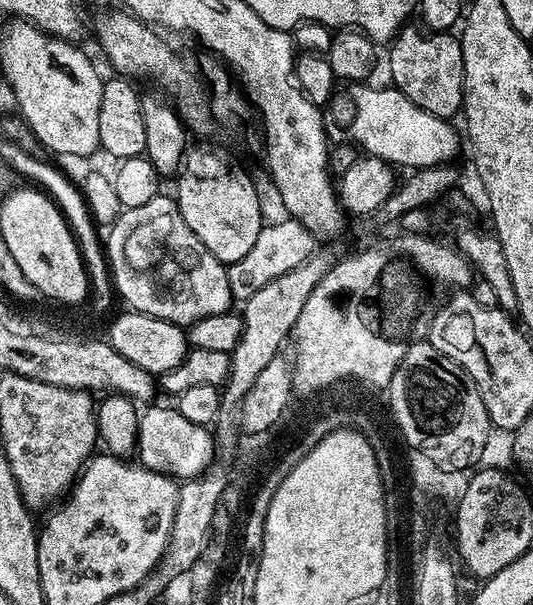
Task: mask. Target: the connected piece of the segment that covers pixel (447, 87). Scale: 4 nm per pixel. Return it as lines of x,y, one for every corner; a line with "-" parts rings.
413,24
404,25
390,43
387,66
390,83
414,105
429,114
452,119
462,111
464,52
462,41
452,33
422,32

